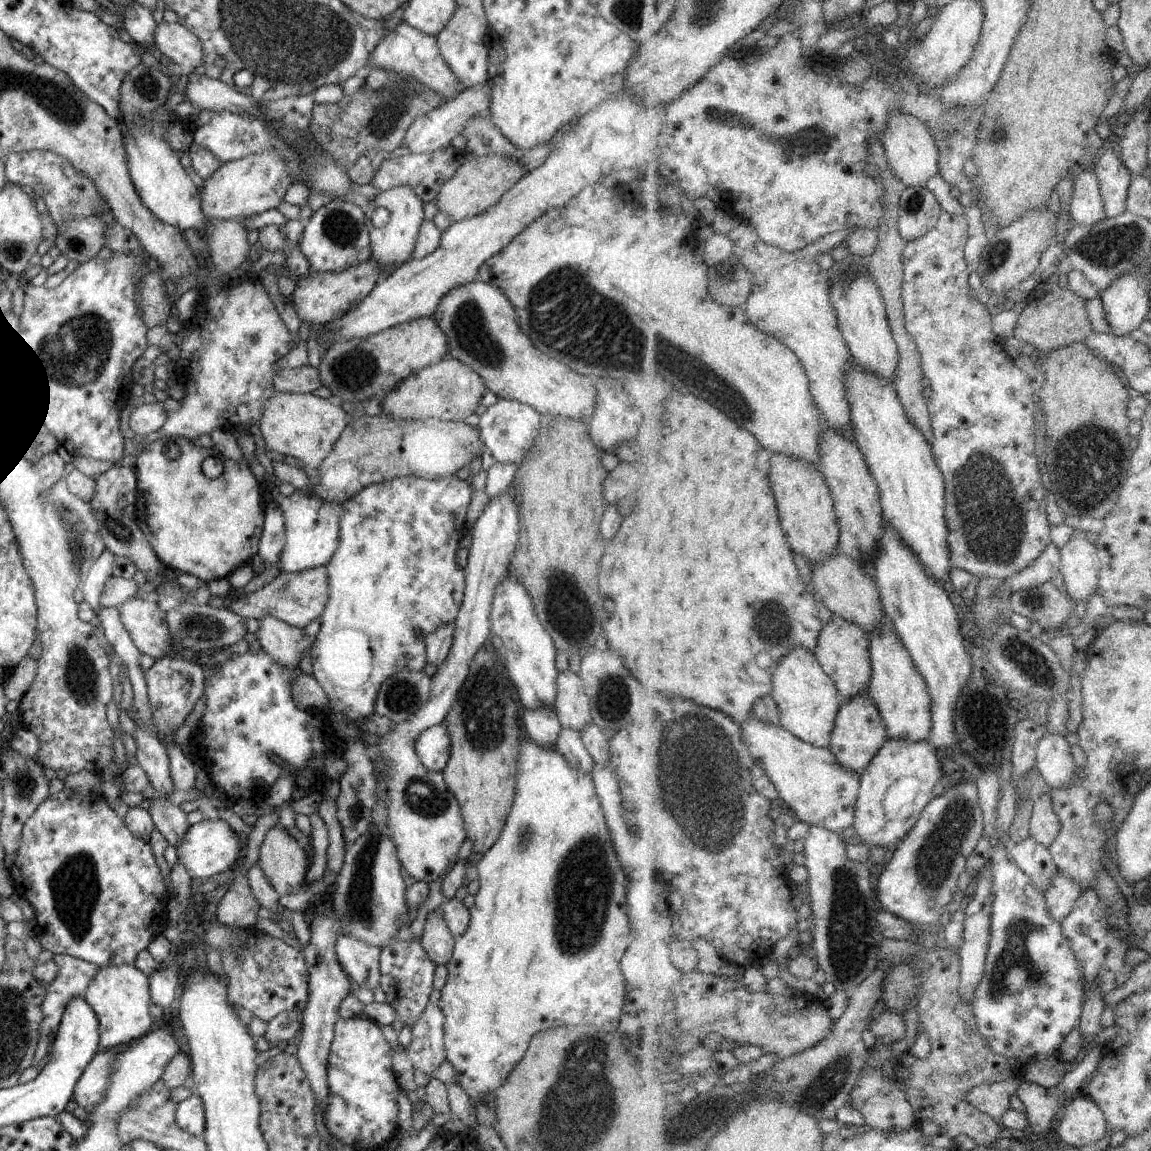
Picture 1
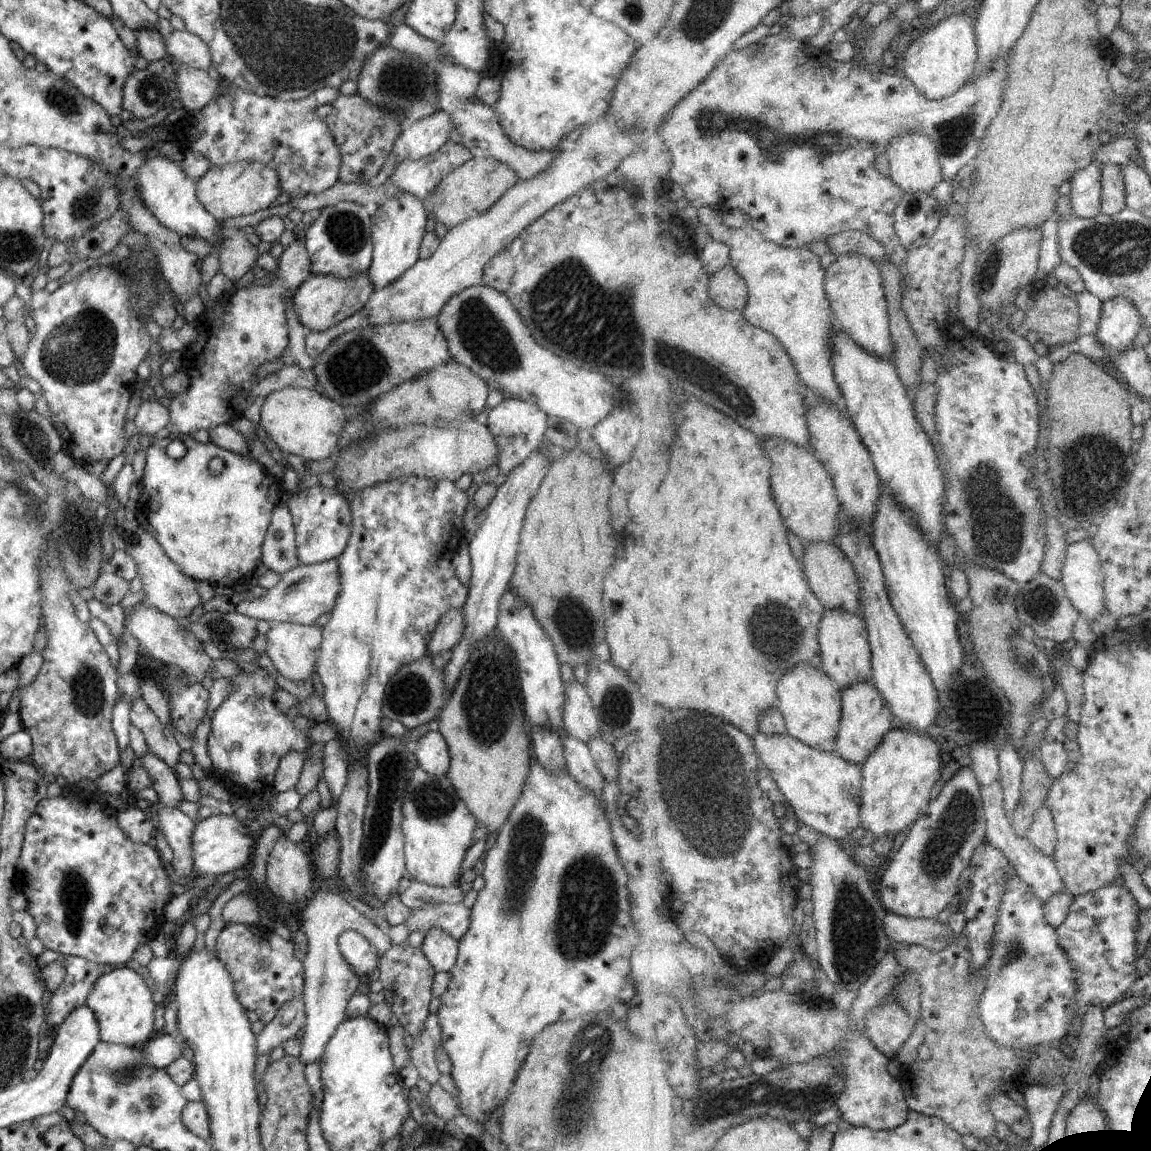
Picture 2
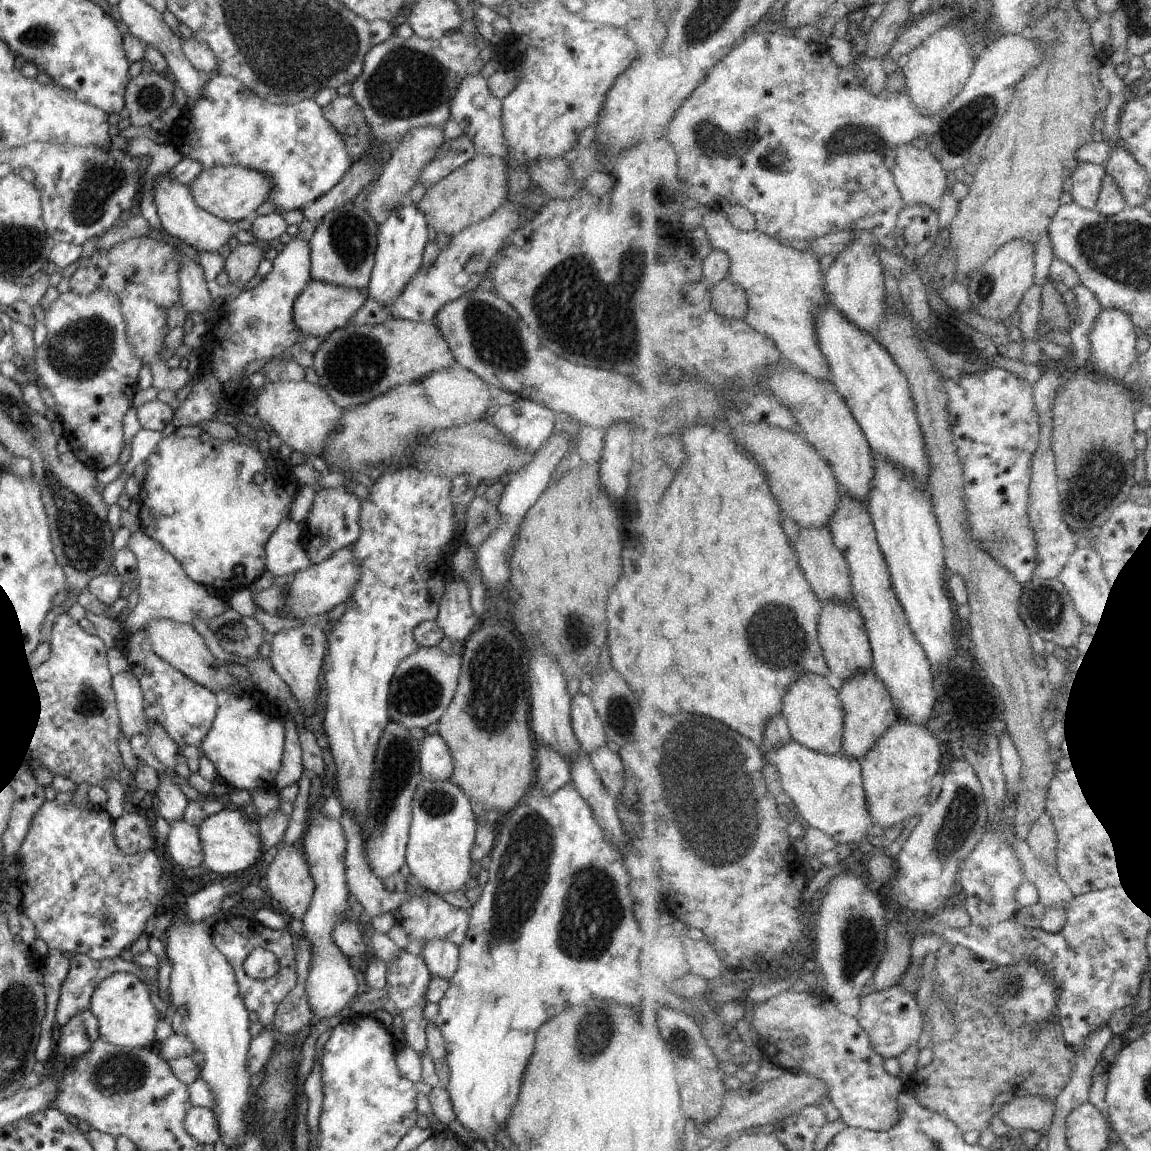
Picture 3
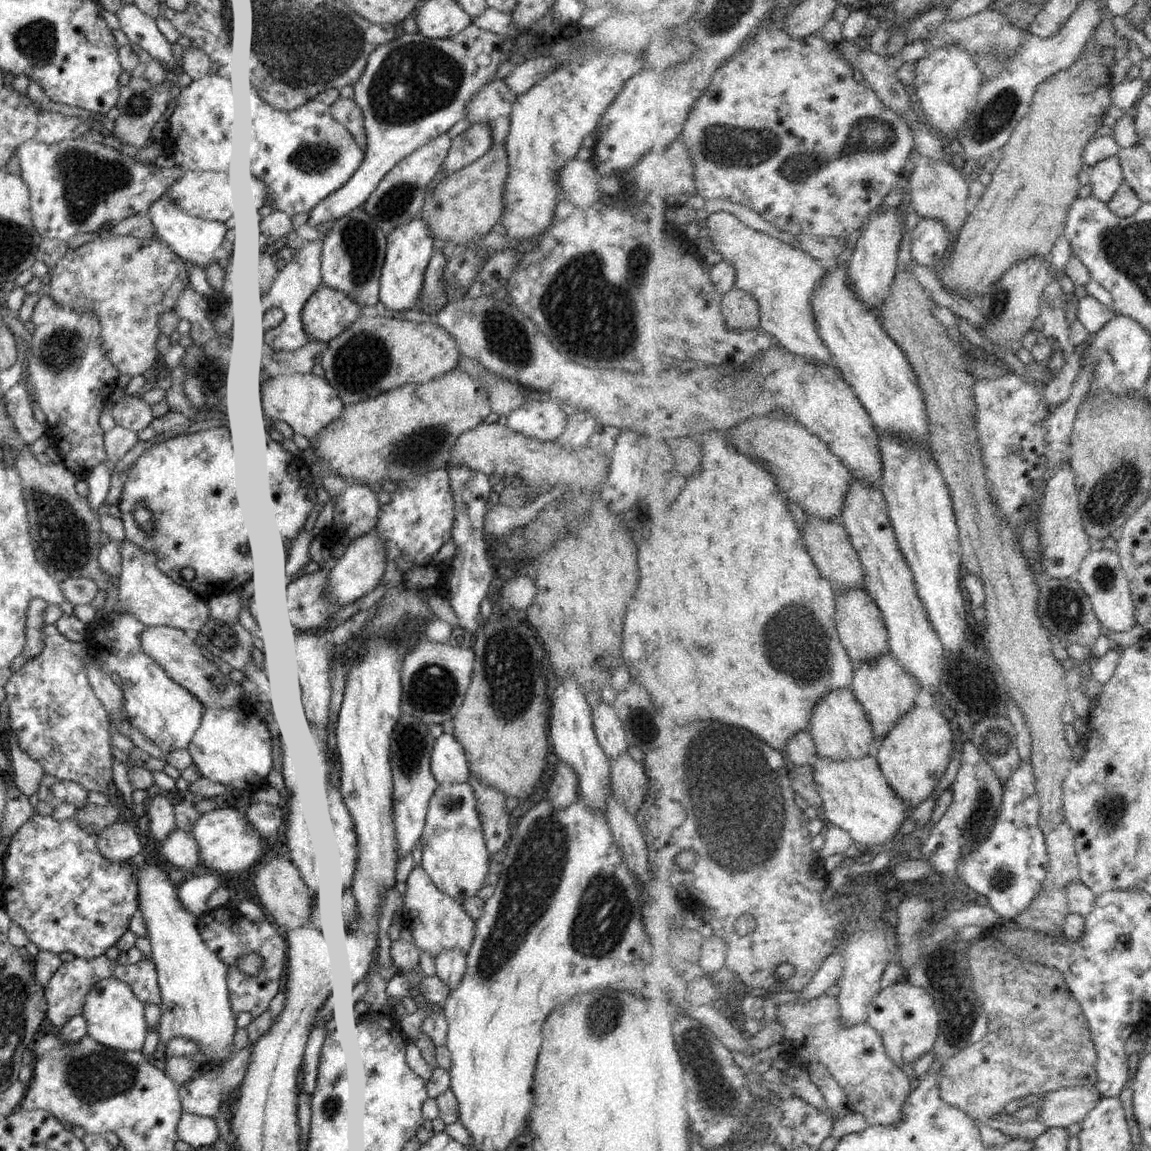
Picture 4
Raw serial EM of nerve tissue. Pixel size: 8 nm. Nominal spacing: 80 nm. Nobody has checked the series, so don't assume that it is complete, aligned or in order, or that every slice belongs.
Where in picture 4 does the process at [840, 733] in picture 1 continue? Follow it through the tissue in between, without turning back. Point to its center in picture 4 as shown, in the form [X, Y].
[887, 691]

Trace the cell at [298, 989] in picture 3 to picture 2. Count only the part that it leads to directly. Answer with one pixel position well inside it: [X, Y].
[290, 1017]

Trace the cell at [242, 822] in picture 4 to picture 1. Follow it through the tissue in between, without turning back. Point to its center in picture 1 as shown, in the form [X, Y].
[210, 846]

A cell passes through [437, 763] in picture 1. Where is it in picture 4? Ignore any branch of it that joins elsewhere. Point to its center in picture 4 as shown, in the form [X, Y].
[448, 764]

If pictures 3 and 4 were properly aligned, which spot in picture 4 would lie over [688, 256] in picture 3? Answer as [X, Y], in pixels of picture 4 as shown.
[696, 255]

